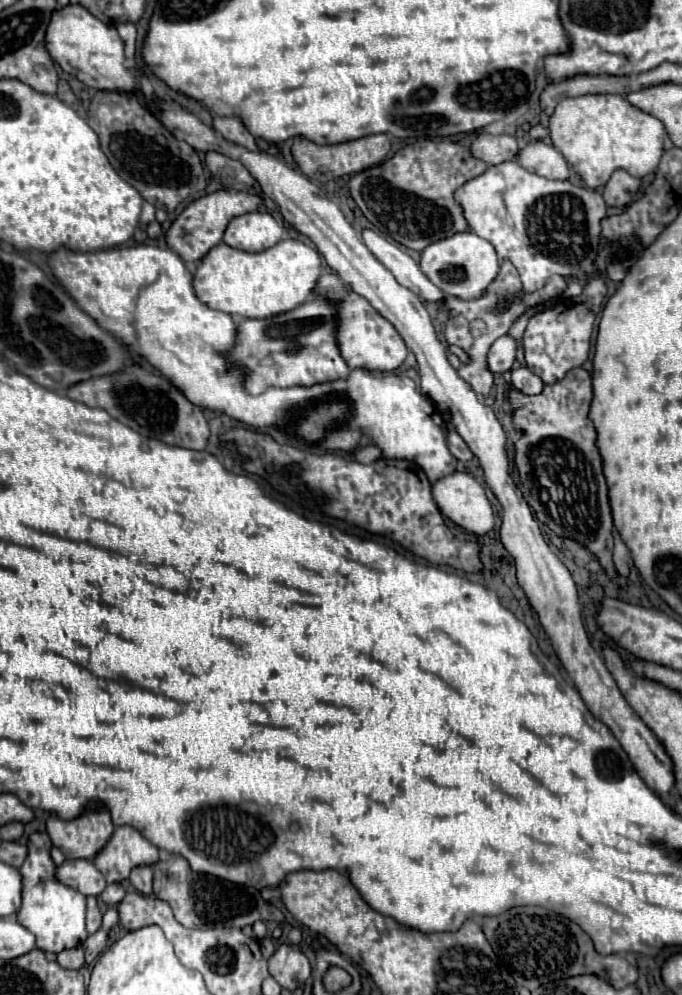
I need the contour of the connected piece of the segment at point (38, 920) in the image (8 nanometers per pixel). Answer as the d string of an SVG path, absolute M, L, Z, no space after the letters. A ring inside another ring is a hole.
M35 831L27 837L27 857L25 863L19 867L19 873L25 881L23 889L21 889L21 909L17 911L17 923L21 923L25 929L29 929L35 937L37 937L37 947L45 953L61 953L63 949L71 949L81 945L87 939L87 929L85 929L85 895L77 893L75 889L69 889L67 885L61 885L61 881L57 881L55 871L57 865L51 859L51 841L47 833Z

